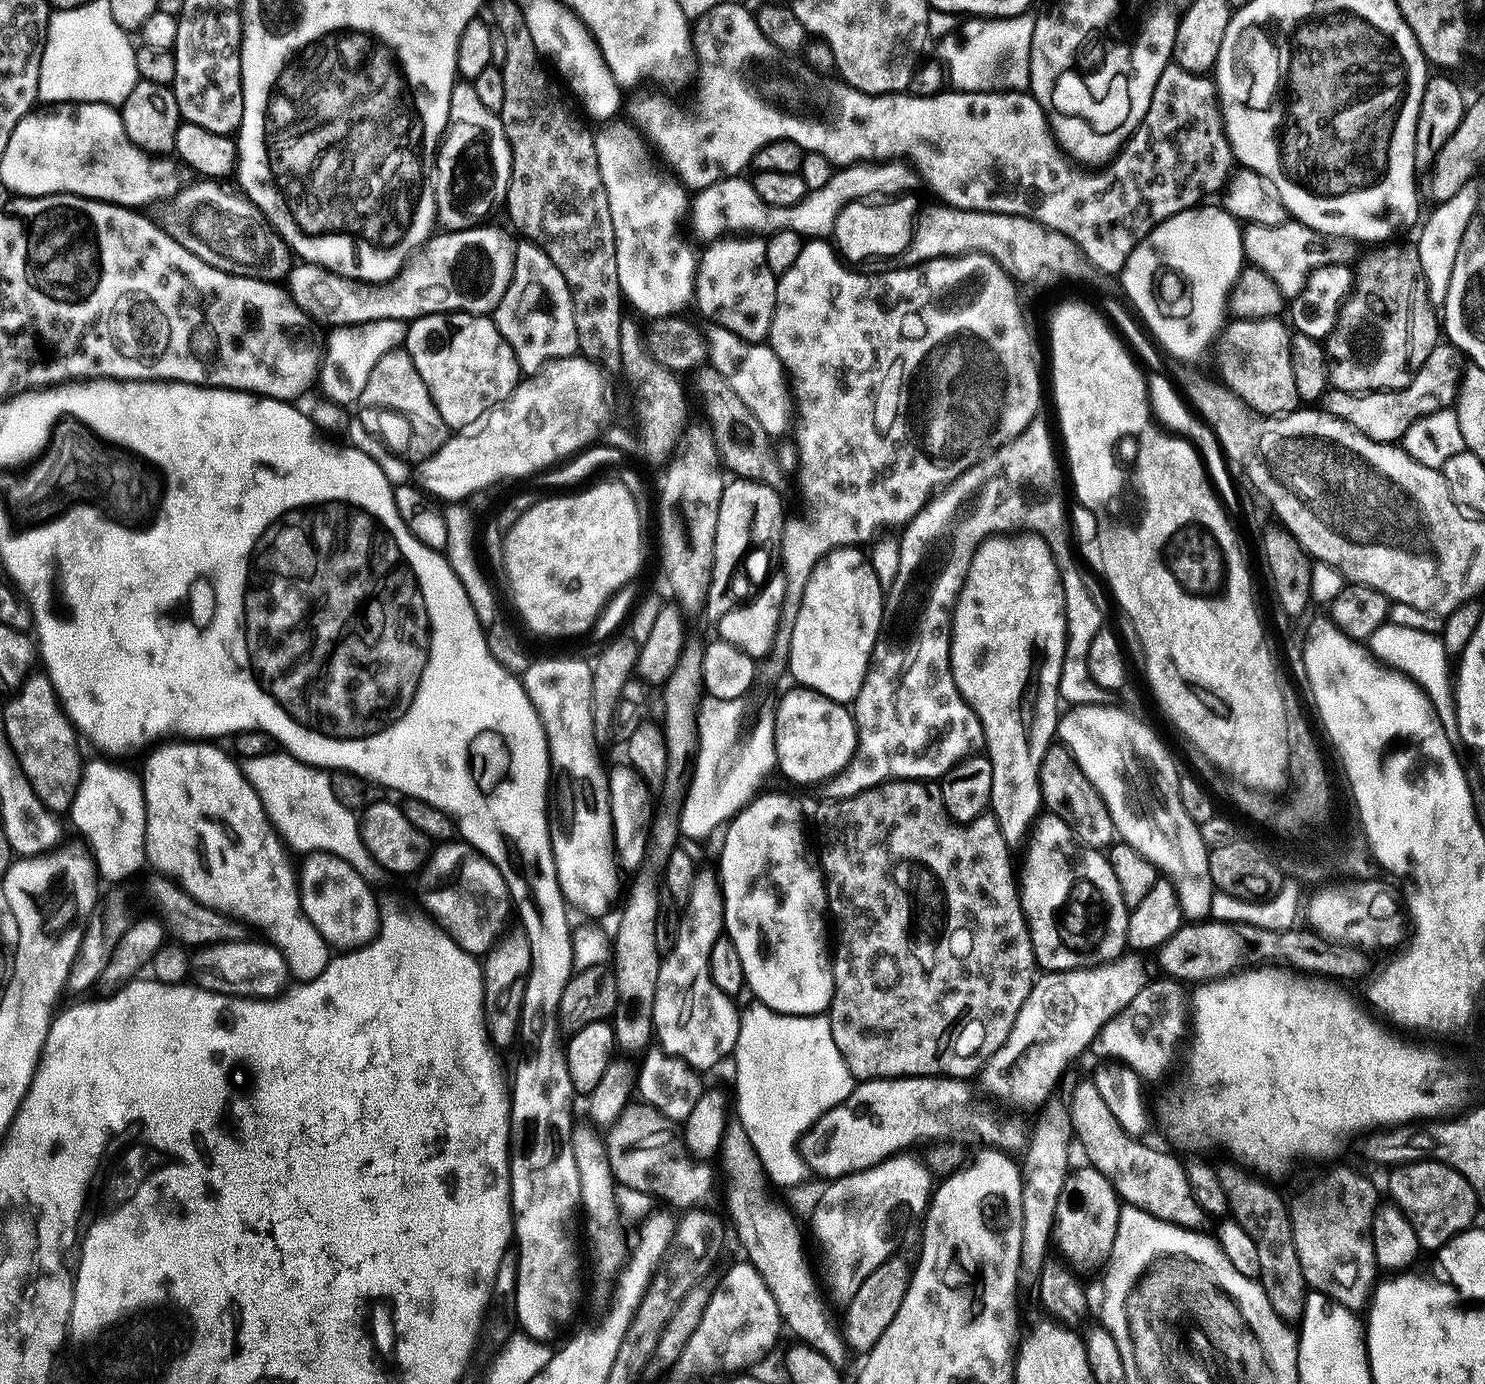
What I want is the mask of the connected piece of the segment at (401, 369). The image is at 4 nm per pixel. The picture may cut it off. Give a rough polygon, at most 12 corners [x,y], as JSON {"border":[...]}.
{"border":[[403,347],[378,358],[358,418],[409,462],[449,438]]}

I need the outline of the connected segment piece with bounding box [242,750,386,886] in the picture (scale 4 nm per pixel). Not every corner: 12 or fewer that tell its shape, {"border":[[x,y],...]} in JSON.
{"border":[[283,750],[242,771],[293,853],[329,852],[373,886],[383,866],[327,771]]}

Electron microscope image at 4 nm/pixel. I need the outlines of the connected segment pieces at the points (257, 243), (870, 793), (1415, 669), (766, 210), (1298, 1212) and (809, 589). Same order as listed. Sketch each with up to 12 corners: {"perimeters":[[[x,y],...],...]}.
{"perimeters":[[[215,179],[159,205],[174,242],[218,270],[283,281],[294,253]],[[993,815],[820,816],[852,1077],[975,1077],[1038,976]],[[1386,622],[1366,644],[1419,683],[1459,741],[1450,657],[1435,632]],[[899,164],[833,171],[792,206],[770,206],[729,176],[691,197],[703,242],[729,234],[833,233],[851,201],[909,191]],[[1352,1168],[1290,1200],[1311,1291],[1353,1310],[1378,1280],[1381,1200]],[[863,547],[827,552],[794,618],[787,675],[851,705],[882,635]]]}

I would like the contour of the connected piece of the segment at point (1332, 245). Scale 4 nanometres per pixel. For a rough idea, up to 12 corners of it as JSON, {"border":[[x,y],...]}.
{"border":[[1291,218],[1244,224],[1245,261],[1285,298],[1318,266],[1351,265],[1357,241]]}

